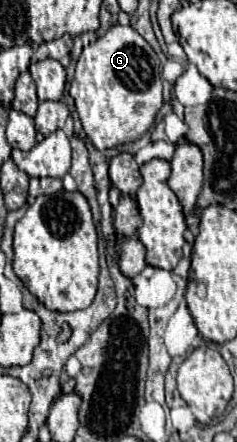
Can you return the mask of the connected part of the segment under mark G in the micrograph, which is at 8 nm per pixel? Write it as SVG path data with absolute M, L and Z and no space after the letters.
M114 25L106 35L86 45L70 85L82 127L100 151L140 139L154 125L156 113L162 107L160 93L160 61L146 39L130 25Z

